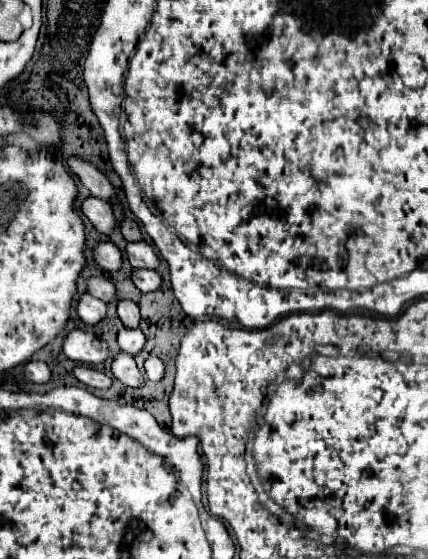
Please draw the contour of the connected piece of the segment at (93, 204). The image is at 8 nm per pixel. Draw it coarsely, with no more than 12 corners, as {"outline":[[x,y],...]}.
{"outline":[[89,196],[81,204],[83,216],[101,234],[115,226],[109,202]]}

